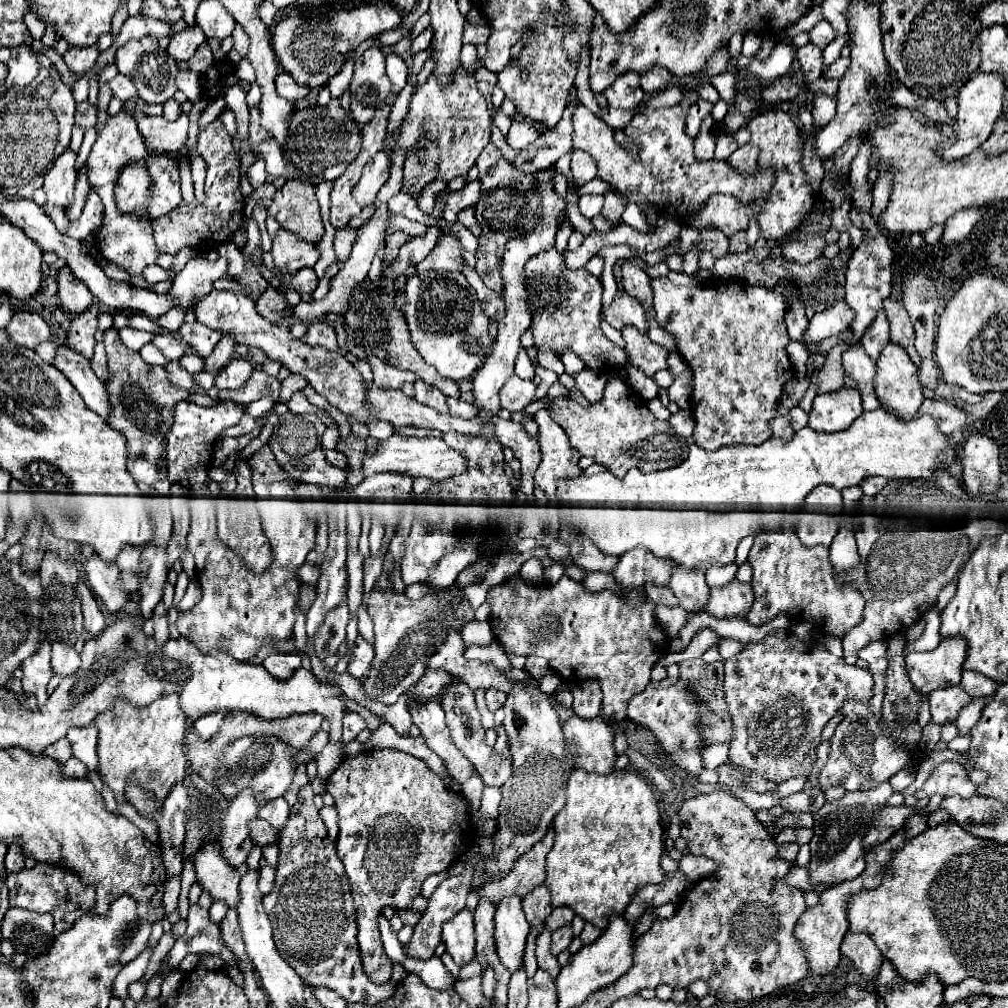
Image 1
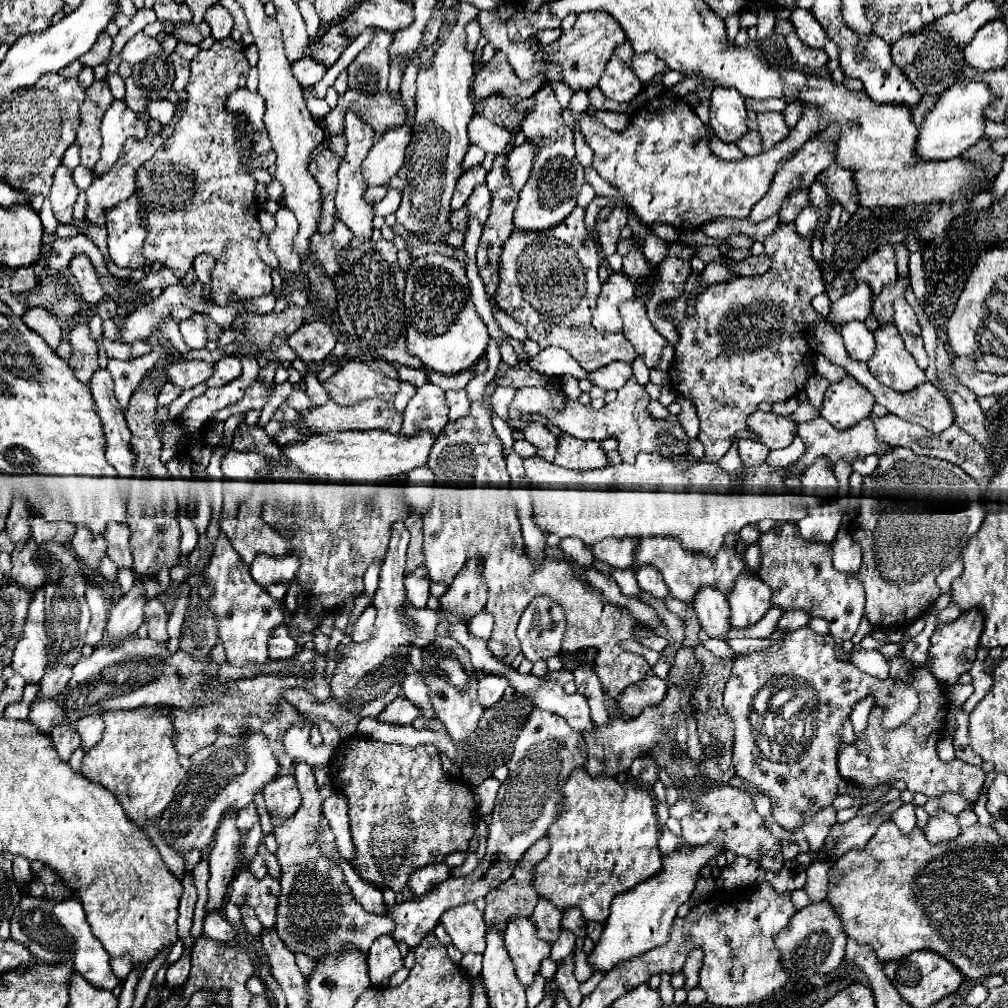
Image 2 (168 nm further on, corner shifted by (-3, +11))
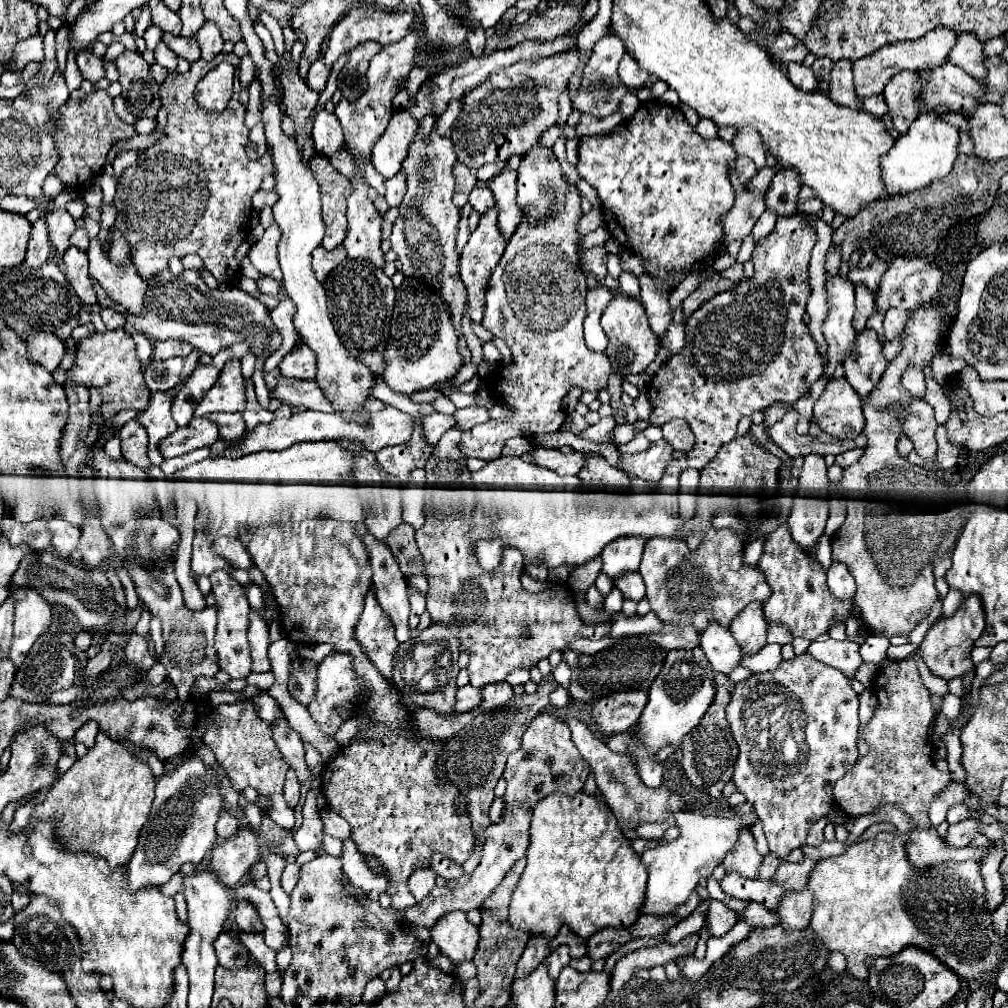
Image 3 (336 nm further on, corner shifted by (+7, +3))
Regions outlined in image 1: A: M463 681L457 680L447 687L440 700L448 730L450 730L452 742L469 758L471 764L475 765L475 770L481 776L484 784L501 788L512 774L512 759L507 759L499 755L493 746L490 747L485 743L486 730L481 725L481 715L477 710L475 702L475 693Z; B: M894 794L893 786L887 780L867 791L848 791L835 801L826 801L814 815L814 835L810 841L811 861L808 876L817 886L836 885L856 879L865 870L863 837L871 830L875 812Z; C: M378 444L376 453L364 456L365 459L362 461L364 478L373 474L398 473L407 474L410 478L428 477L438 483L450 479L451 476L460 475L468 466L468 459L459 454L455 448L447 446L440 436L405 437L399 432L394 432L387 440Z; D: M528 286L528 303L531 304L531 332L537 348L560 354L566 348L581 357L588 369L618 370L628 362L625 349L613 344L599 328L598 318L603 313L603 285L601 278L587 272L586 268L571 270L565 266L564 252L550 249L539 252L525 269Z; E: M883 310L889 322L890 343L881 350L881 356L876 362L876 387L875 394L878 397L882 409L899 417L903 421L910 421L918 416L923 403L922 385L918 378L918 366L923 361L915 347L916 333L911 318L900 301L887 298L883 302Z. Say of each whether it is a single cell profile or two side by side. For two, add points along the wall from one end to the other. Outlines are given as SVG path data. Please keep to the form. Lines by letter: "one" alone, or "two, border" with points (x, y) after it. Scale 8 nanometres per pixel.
A: one
B: one
C: one
D: one
E: two, border (890, 342), (898, 343), (908, 354), (910, 360), (917, 366)

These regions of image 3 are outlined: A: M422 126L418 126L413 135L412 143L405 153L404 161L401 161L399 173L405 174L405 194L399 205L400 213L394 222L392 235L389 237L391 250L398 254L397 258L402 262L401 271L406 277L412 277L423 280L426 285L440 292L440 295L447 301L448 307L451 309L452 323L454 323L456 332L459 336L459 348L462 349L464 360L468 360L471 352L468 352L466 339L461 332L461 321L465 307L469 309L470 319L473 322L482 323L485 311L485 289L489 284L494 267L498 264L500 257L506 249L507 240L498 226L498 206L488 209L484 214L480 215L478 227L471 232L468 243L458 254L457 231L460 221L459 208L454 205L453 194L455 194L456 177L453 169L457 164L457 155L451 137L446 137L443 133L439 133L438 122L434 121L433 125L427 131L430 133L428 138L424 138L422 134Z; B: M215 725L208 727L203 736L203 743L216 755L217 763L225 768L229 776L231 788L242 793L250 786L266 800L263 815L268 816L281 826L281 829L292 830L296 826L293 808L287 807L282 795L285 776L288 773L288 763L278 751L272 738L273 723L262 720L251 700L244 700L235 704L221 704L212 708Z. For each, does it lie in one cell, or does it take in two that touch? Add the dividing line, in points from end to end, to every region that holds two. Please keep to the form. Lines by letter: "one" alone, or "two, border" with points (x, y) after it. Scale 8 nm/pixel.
A: two, border (459, 255), (458, 275), (465, 288), (467, 306)
B: one

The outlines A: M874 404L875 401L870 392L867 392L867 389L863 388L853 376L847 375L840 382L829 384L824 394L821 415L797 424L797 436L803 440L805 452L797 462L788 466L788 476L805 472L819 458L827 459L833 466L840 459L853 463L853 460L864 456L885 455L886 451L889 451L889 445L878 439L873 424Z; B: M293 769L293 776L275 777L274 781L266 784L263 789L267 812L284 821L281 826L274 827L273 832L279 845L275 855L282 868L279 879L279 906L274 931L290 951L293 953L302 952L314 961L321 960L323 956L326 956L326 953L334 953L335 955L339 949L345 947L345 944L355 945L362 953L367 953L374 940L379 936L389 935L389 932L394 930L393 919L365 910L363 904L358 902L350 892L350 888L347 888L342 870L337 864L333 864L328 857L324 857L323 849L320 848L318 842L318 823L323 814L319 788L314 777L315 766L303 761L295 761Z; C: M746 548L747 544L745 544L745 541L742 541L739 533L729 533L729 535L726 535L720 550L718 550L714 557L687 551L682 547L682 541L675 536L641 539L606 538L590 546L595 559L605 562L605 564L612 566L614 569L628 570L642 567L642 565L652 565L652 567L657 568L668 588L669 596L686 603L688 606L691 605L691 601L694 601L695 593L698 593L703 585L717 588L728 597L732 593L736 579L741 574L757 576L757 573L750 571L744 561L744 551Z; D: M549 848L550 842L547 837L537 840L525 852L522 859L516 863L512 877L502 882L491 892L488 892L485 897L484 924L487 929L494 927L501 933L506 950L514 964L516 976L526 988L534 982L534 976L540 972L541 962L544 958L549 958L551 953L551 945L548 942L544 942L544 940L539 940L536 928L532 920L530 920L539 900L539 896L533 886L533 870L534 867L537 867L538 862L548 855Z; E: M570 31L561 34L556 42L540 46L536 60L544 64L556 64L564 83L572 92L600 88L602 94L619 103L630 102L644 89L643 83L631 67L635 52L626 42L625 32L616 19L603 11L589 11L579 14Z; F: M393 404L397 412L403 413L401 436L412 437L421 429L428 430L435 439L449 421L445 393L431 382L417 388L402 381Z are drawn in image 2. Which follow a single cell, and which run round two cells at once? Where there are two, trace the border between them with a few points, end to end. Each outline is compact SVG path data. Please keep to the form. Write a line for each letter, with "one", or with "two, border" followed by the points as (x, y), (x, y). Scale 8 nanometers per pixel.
A: two, border (821, 414), (838, 429), (846, 429), (872, 415)
B: two, border (293, 774), (301, 800), (293, 814), (284, 821)
C: two, border (639, 539), (634, 555), (634, 565), (636, 567)
D: two, border (529, 917), (513, 917), (506, 924), (504, 936)
E: two, border (625, 42), (620, 43), (611, 53), (597, 81), (597, 86)
F: two, border (417, 388), (403, 409), (403, 412)

